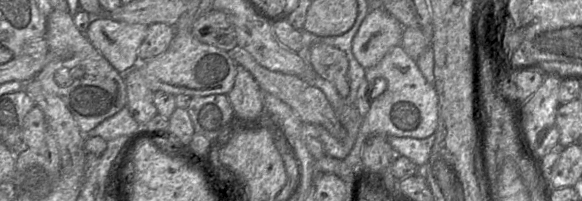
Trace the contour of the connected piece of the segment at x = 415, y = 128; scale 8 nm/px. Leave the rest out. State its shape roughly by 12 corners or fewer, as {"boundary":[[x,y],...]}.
{"boundary":[[399,45],[365,69],[370,108],[343,163],[371,135],[425,139],[438,95]]}

